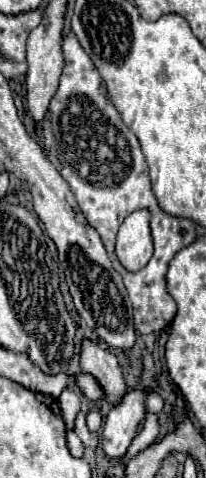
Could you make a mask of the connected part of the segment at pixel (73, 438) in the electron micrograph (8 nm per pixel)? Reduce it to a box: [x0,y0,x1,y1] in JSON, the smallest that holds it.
[66,430,84,458]

